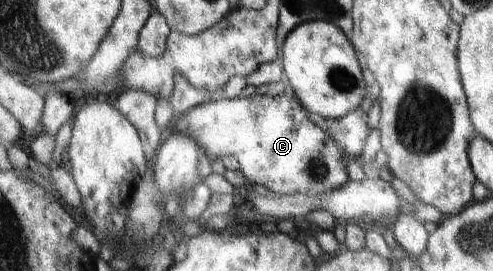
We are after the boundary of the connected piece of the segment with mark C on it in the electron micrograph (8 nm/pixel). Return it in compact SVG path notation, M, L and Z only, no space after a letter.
M258 93L252 94L248 98L219 98L218 100L210 100L207 103L201 104L192 110L189 110L185 115L182 114L179 116L175 128L171 134L174 134L176 130L180 133L187 133L190 135L202 148L202 152L205 152L210 159L221 159L222 157L232 155L235 156L239 163L241 164L241 171L244 176L246 176L250 182L257 185L262 185L268 188L271 192L278 193L281 195L312 195L313 197L321 197L325 194L333 193L338 189L341 189L348 181L351 180L347 170L349 164L344 164L344 156L340 152L340 148L336 146L336 142L332 140L328 133L324 132L320 125L312 121L312 118L309 116L307 108L301 103L297 98L292 98L291 96L268 96L268 95L259 95Z

